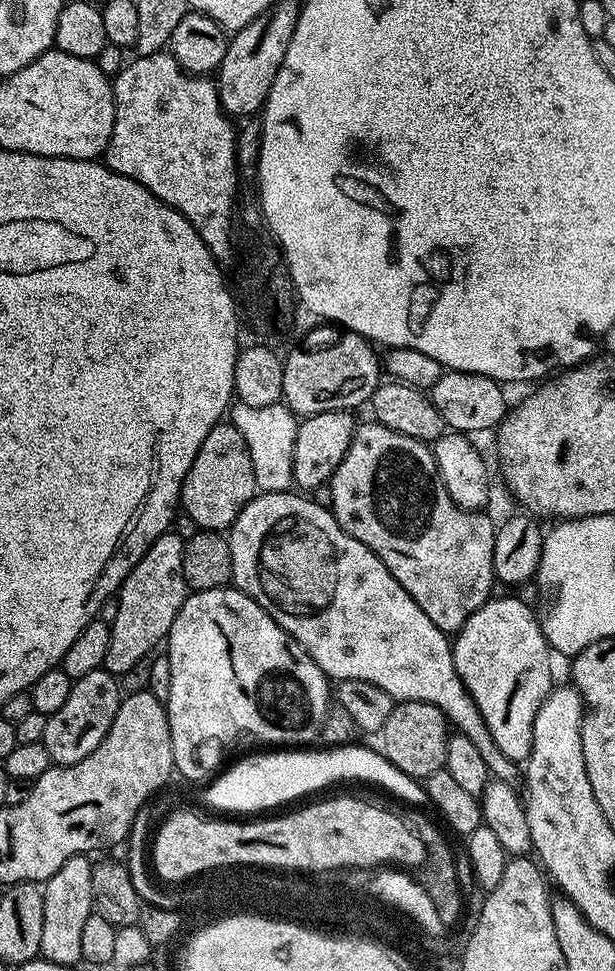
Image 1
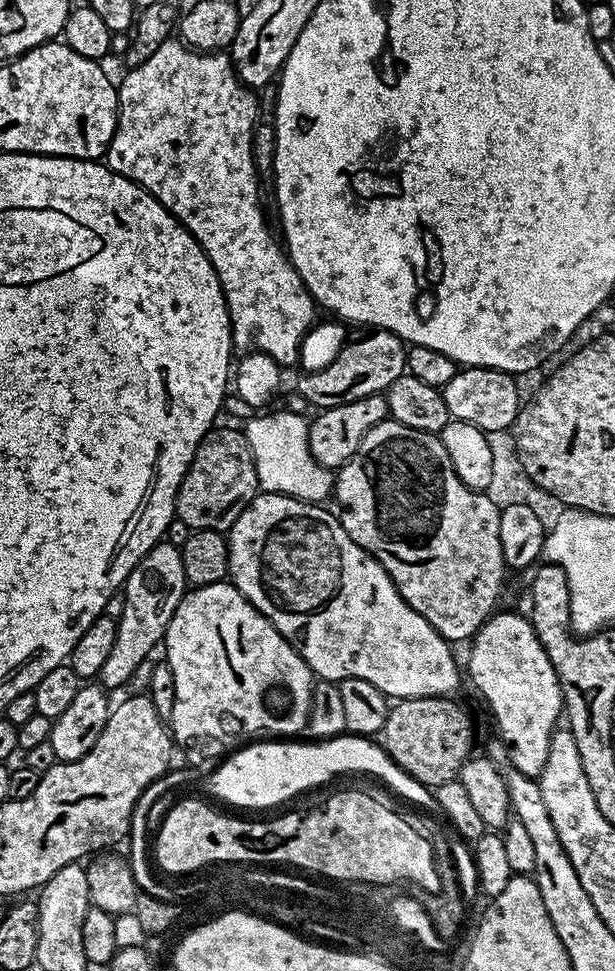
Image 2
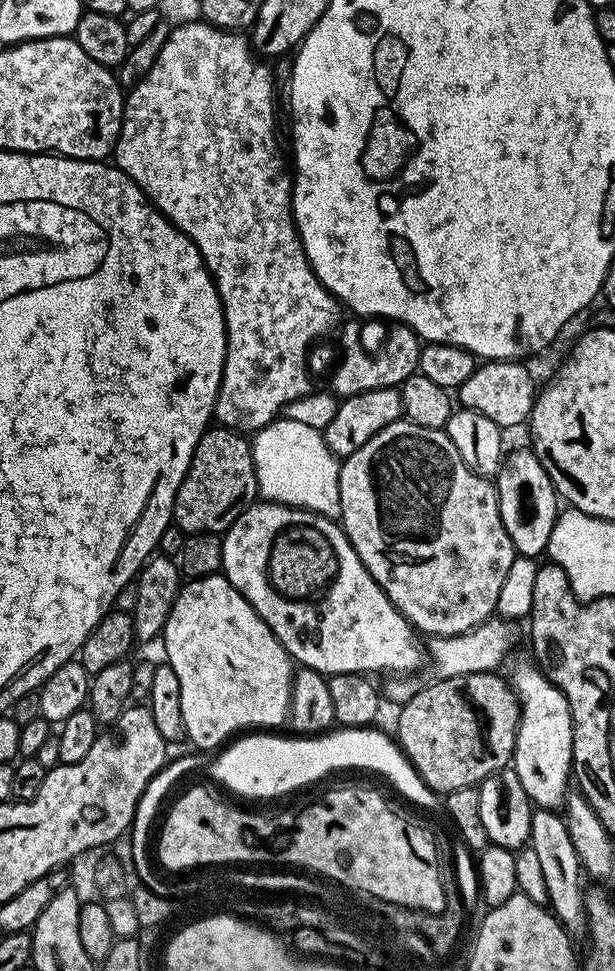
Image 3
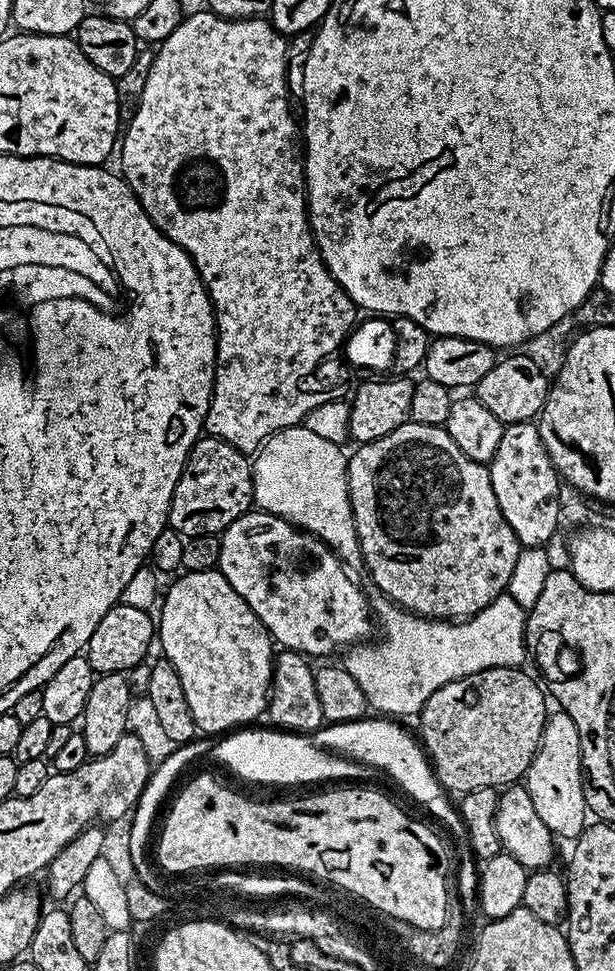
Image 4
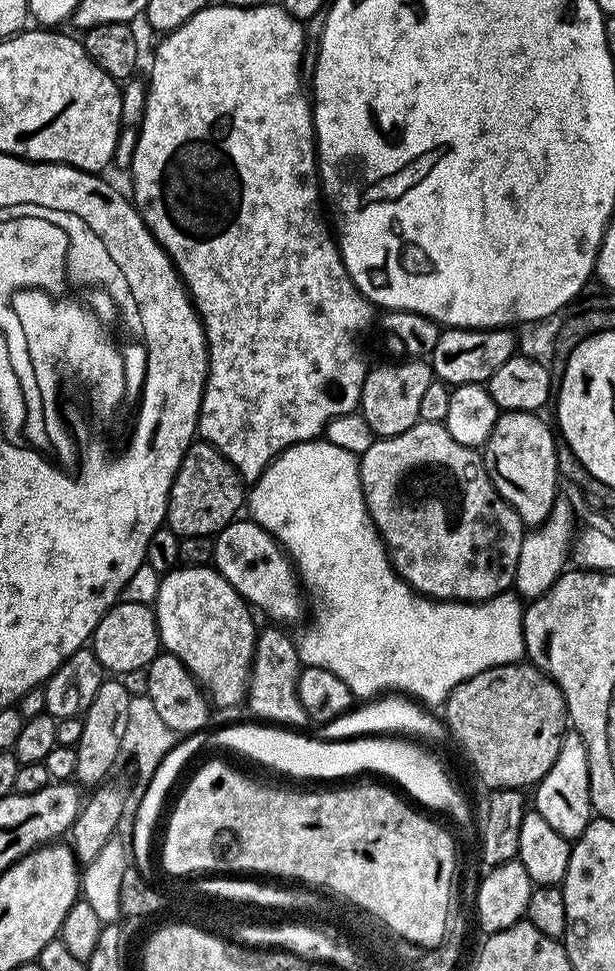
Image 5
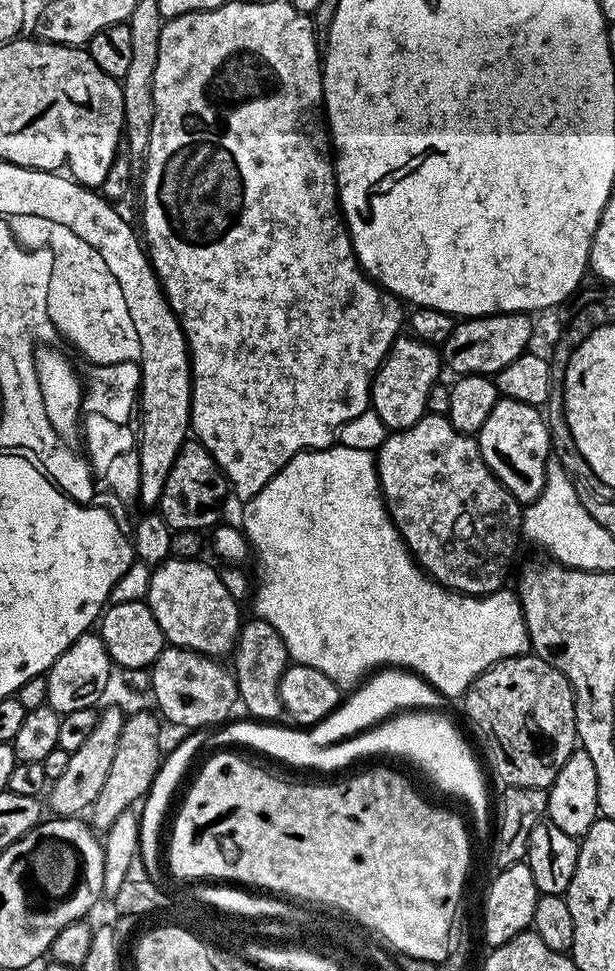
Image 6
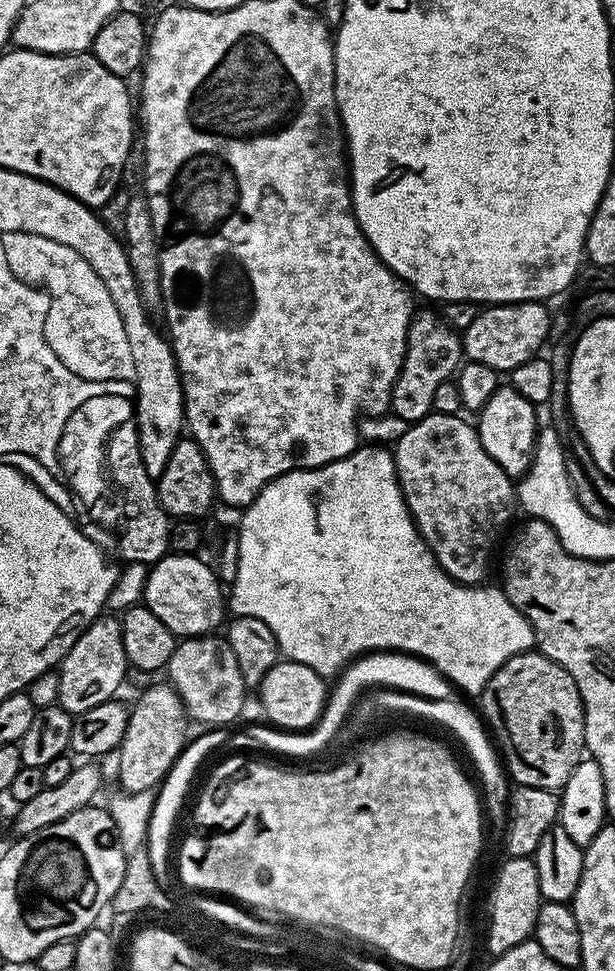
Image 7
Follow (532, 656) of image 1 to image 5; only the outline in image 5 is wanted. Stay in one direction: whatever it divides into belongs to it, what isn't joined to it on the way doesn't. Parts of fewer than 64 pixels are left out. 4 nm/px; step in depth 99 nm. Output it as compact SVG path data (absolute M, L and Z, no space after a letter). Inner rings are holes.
M575 730L565 735L558 758L554 766L542 777L539 784L535 785L536 804L534 811L542 814L558 834L575 838L586 830L588 821L593 819L594 809L590 798L590 774L588 773L588 751L584 740Z

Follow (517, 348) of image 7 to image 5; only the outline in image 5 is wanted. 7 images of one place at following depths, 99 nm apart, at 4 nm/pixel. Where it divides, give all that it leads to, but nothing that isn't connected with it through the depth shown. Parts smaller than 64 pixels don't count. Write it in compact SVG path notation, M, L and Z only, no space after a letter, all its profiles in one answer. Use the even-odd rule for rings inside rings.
M445 327L430 357L432 374L444 384L484 384L510 357L517 355L517 333L502 328Z

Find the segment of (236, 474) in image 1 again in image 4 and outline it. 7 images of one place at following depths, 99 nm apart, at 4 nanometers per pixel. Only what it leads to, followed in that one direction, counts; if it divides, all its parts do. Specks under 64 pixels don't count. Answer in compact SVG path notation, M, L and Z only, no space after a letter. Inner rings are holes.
M201 435L193 444L168 507L167 527L189 536L223 534L230 522L253 507L252 464L245 453L217 436Z

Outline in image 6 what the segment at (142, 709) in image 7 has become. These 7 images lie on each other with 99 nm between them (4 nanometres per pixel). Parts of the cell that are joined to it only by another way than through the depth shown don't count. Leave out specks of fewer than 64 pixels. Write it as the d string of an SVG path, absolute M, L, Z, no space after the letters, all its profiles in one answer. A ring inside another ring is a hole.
M136 710L125 719L122 734L118 738L118 754L114 754L114 766L110 766L110 774L106 777L106 786L102 786L102 794L94 798L90 809L90 824L97 833L103 834L110 826L114 826L114 818L118 814L129 811L135 802L143 801L152 789L156 771L162 763L160 752L161 721L148 710Z

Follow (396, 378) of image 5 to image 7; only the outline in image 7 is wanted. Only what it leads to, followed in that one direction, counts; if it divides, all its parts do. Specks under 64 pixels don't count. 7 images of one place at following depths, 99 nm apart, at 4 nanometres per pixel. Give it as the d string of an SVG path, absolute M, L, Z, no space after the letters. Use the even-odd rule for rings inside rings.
M439 311L415 313L408 328L408 345L398 378L392 387L390 412L398 418L415 422L432 411L434 390L442 386L459 369L462 363L462 336L444 322Z

